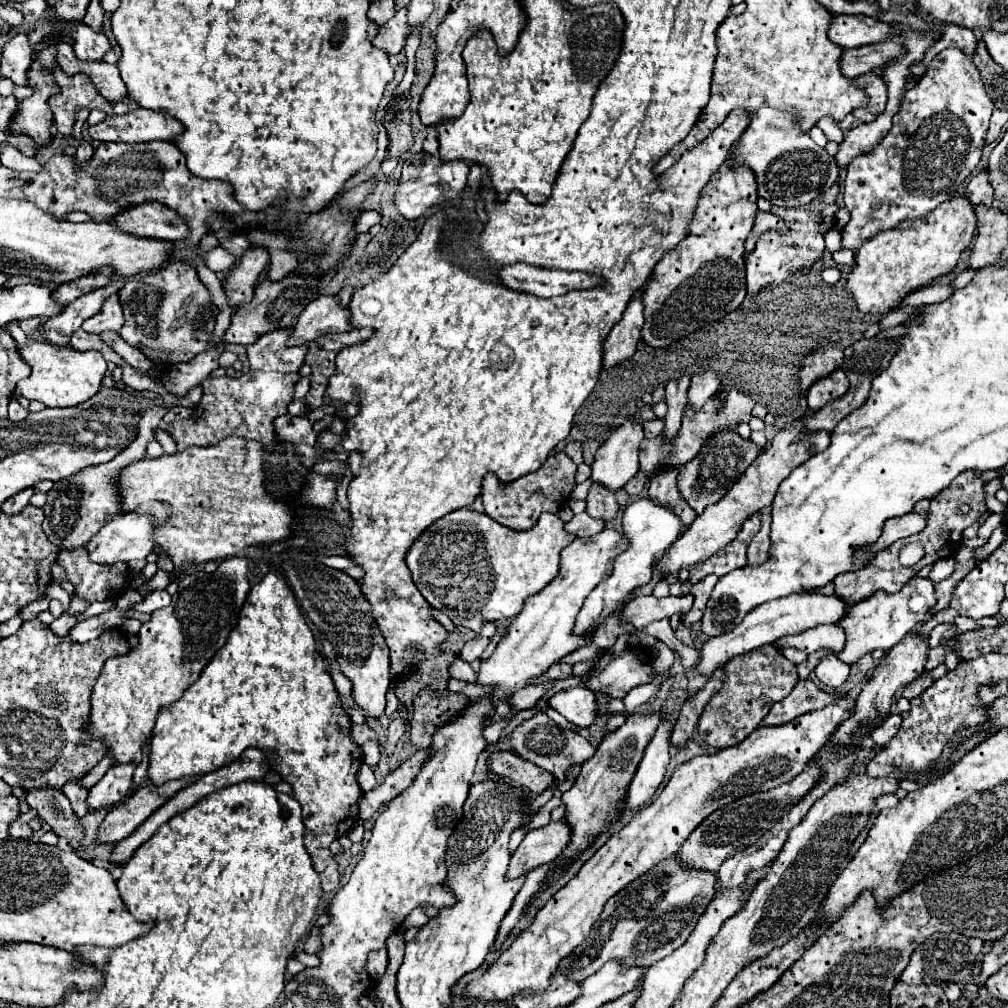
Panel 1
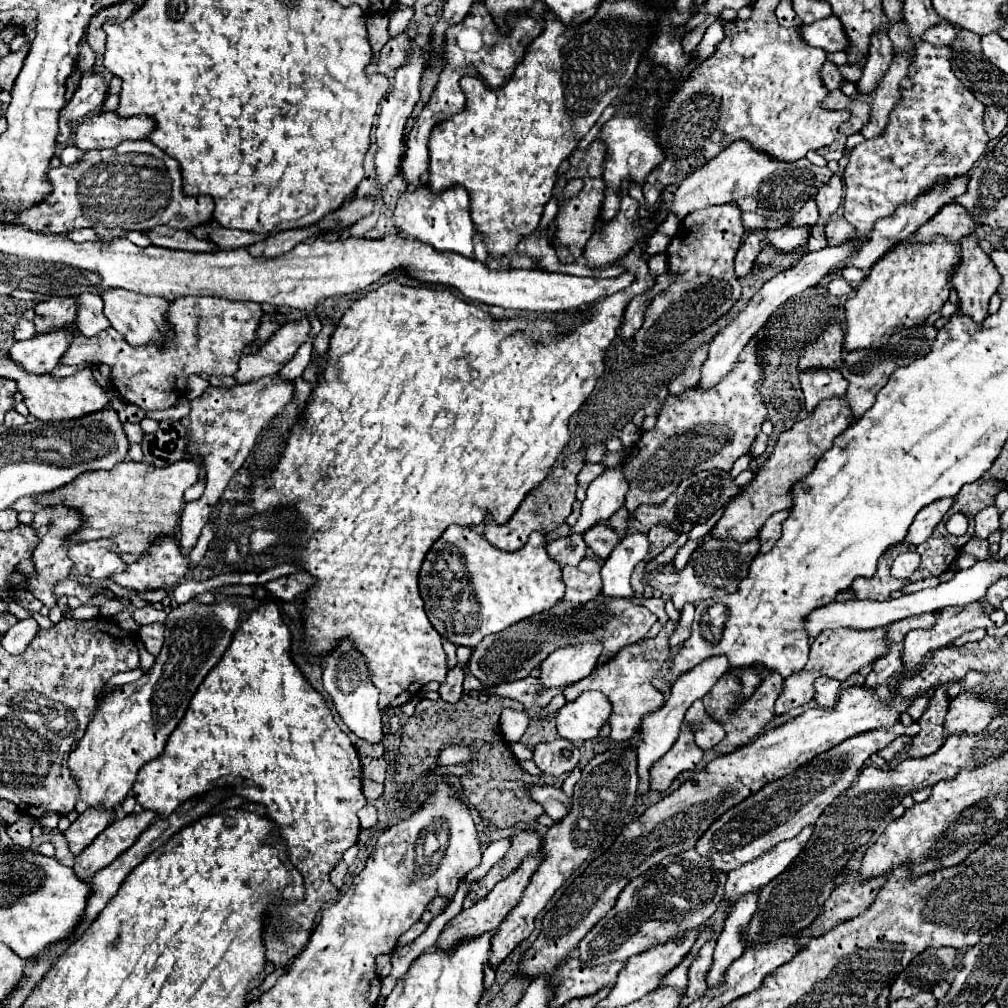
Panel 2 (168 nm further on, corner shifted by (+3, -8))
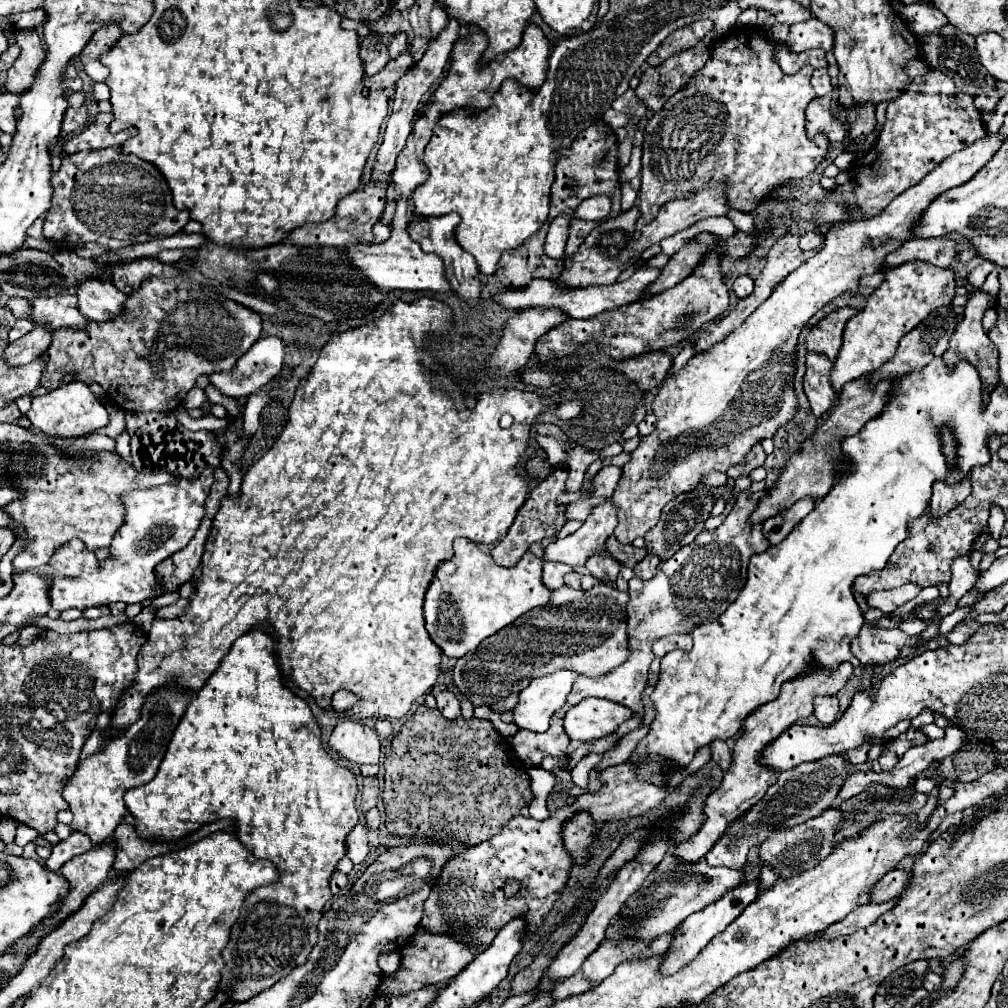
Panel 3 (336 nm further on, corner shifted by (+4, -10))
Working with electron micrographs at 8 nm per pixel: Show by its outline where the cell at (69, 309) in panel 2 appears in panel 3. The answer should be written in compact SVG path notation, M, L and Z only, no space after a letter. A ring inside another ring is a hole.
M36 326L32 332L22 336L16 342L10 342L4 350L4 362L8 366L24 366L30 364L34 358L42 356L48 350L50 344L50 332L46 332L42 326Z

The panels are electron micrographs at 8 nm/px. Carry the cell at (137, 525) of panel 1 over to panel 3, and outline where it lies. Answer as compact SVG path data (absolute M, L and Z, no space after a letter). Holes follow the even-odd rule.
M76 538L62 544L60 548L56 548L48 564L64 576L78 576L78 574L98 572L98 560L96 560L94 552L84 548L84 544Z

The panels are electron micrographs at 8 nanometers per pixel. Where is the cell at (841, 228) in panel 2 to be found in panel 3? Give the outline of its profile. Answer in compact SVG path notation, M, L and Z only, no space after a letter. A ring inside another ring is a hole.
M988 132L976 144L940 162L920 184L892 200L878 216L840 224L840 228L826 232L824 248L788 274L772 296L736 330L706 352L692 356L684 368L662 382L652 402L652 412L658 418L656 430L644 436L632 452L610 498L618 508L618 526L614 530L618 542L632 544L634 538L644 536L658 524L660 512L670 500L690 492L704 474L712 470L726 472L756 442L772 438L778 428L796 416L796 344L808 320L840 294L856 290L862 276L882 270L884 256L904 244L912 224L916 224L914 220L920 220L920 212L938 194L966 184L992 160L1002 142L1000 134Z

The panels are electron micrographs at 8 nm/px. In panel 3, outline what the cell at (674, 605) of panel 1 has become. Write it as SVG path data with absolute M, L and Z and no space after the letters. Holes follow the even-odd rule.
M596 584L586 592L562 586L556 592L552 592L550 602L544 608L526 612L524 616L520 616L520 620L512 622L508 628L502 628L500 632L484 640L474 652L456 660L450 672L452 684L466 700L472 702L472 706L482 706L482 704L490 706L500 698L508 698L510 694L522 692L530 684L530 680L554 674L556 670L572 670L592 678L608 674L628 658L628 632L624 620L626 602L628 602L628 594L624 594L622 600L620 590L616 586Z

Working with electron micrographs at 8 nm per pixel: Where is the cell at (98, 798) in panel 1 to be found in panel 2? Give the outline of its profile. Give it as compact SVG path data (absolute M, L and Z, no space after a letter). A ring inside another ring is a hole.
M101 804L89 806L83 814L77 816L77 820L63 832L71 852L77 856L83 852L111 822L115 820L115 810L109 810Z

